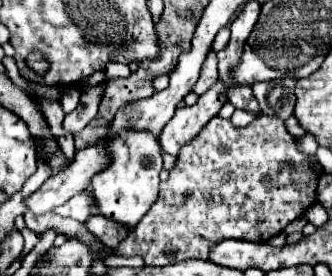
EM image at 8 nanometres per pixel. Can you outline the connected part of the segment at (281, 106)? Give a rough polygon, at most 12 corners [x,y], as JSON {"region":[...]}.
{"region":[[294,79],[256,83],[262,113],[286,121],[296,105]]}

